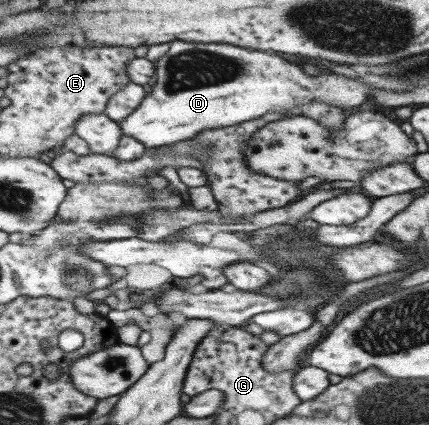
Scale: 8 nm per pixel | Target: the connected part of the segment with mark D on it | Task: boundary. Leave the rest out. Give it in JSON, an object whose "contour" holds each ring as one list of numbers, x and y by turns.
{"contour":[[173,40,168,51,154,63,156,83,150,89,150,94,144,94,140,105,130,112,130,115,116,123,121,134,140,141,144,149,156,149,171,145,187,138,194,138,199,132,209,128,226,128,240,125,242,122,254,121,264,117,266,113,280,113,292,107,308,105,308,103,324,103,344,112,350,108,364,106,370,102,370,87,380,91,404,91,409,80,402,75,379,75,377,71,366,73,360,78,347,78,343,75,321,74,310,76,302,69,276,54,264,54,260,50,244,50,232,44,206,44]]}

